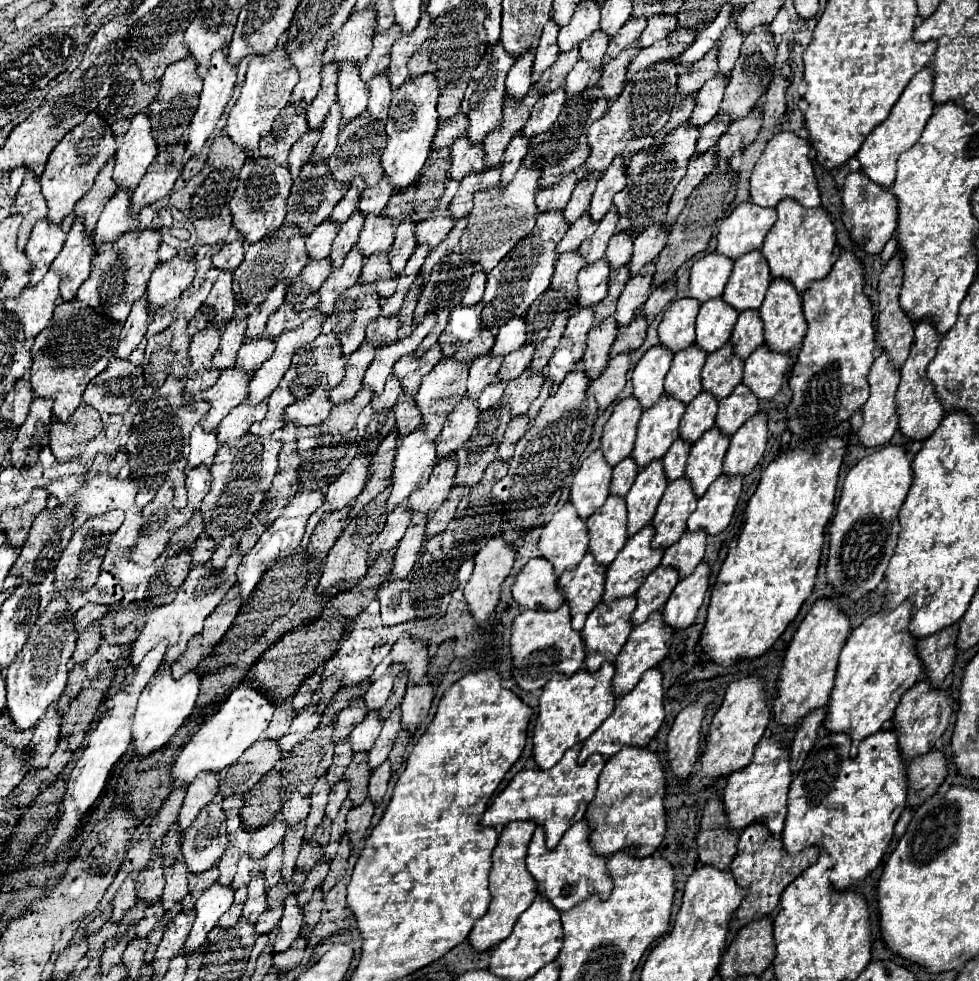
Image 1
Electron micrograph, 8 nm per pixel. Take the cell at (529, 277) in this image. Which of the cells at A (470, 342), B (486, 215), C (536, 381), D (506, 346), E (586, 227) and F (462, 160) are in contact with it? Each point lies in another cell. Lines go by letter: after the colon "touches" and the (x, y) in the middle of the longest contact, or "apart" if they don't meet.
A: touches (482, 318)
B: touches (514, 245)
C: apart
D: touches (509, 320)
E: touches (559, 241)
F: apart

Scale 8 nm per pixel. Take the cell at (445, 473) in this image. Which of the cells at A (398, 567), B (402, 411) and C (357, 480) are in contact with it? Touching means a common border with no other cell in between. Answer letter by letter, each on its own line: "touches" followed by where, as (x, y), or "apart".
A: touches (422, 512)
B: apart
C: apart

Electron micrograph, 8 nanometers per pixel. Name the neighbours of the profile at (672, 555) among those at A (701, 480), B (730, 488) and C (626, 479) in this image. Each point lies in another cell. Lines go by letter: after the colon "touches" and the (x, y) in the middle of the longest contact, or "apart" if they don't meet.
A: apart
B: touches (697, 530)
C: apart

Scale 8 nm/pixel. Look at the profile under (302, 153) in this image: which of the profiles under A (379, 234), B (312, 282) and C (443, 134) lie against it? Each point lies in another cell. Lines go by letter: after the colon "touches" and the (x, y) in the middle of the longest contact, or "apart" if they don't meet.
A: apart
B: apart
C: apart

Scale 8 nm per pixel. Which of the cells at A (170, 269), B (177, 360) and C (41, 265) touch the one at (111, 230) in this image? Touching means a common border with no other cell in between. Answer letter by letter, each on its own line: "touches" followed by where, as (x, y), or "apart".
A: apart
B: apart
C: apart

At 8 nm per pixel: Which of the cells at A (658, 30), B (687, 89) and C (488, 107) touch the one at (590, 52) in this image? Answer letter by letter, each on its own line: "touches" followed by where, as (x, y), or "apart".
A: apart
B: apart
C: apart

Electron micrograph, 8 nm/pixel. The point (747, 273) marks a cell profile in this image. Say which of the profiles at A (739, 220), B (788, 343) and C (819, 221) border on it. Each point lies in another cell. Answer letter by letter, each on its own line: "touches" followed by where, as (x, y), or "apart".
A: touches (747, 251)
B: touches (765, 294)
C: touches (767, 263)

